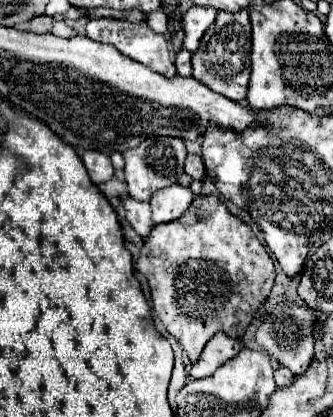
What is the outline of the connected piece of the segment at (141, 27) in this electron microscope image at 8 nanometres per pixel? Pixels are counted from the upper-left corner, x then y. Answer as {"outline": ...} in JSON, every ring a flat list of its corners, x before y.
{"outline":[[90,18,86,34,88,34,88,38,98,40,102,44,112,44,124,56,148,66,150,70,154,70,154,72,158,72,166,78,172,78,176,74,176,66,172,62,172,52,170,52,166,36,154,32,146,24,136,24,136,22,130,22,130,20,114,20,114,18,98,18,98,20]]}

